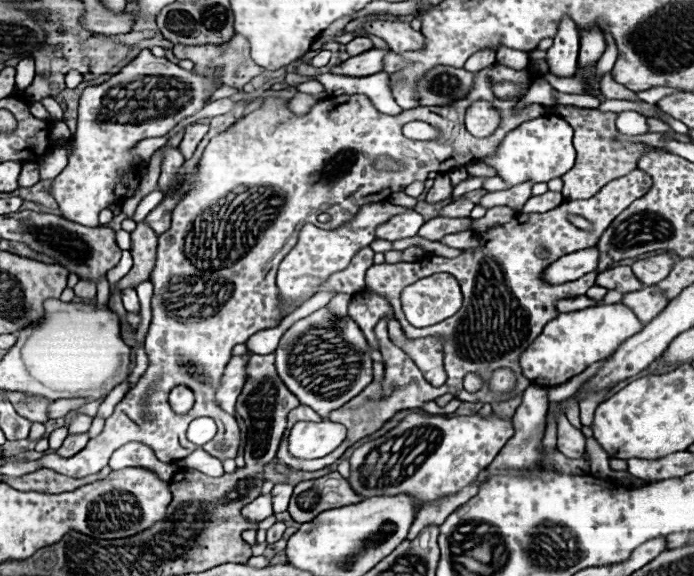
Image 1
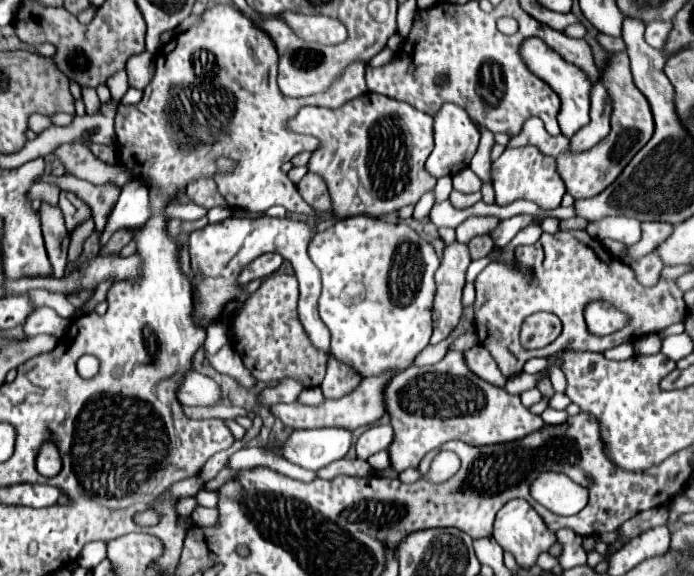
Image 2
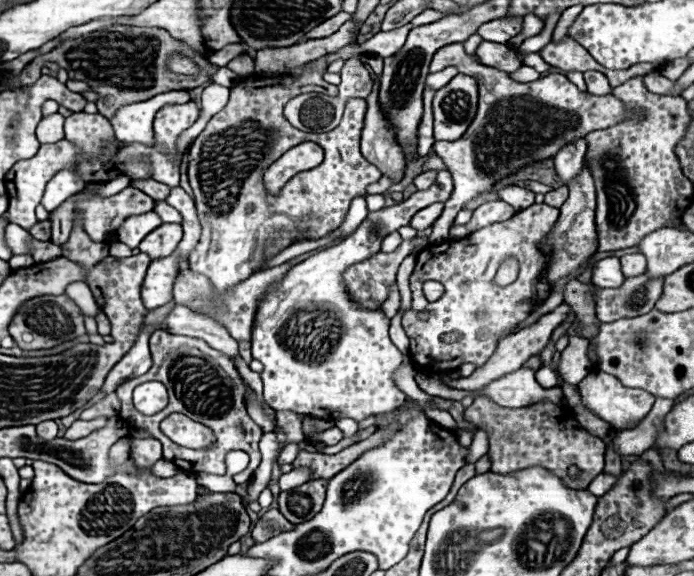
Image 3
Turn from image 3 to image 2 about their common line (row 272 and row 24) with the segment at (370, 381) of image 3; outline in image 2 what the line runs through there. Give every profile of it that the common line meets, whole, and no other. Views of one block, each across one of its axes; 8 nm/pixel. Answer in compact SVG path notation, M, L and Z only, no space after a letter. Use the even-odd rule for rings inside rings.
M280 12L280 20L284 20L298 38L306 42L318 42L318 44L342 44L347 39L347 29L340 20L328 18L328 16L310 16L310 14L298 14L298 12Z

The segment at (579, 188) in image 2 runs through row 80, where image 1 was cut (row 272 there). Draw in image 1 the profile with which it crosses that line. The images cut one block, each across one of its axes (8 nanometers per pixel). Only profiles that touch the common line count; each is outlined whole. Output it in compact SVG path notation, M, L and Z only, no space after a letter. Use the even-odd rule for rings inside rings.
M616 266L606 272L600 272L596 278L596 284L606 290L618 290L618 292L636 292L644 288L644 284L636 280L630 266Z

